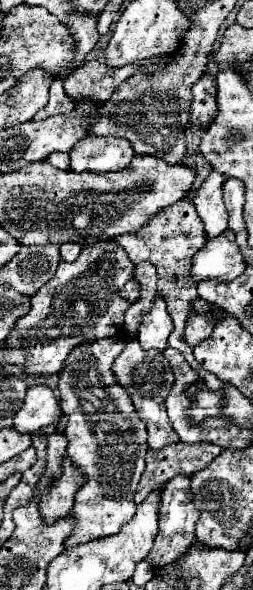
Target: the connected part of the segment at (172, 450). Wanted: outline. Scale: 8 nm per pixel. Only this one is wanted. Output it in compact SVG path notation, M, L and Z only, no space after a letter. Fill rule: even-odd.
M172 443L162 449L148 449L146 469L134 493L134 501L140 503L146 495L162 489L164 483L176 475L192 475L202 471L220 455L220 447L214 443Z

